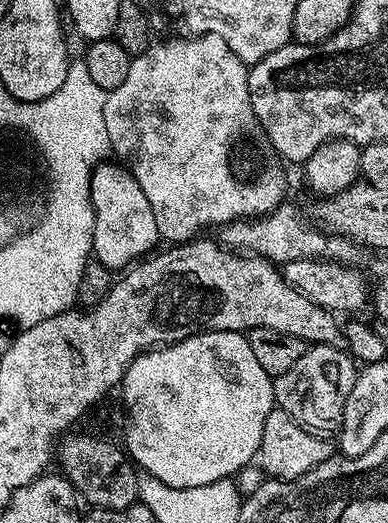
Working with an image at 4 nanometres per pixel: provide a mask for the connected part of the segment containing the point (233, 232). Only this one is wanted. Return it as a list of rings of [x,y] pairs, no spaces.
[[[284,205],[268,215],[260,215],[258,219],[241,219],[237,223],[227,224],[218,232],[217,239],[229,251],[258,255],[276,265],[302,259],[327,259],[330,263],[341,263],[349,268],[359,265],[355,263],[361,262],[364,254],[360,244],[352,243],[344,235],[328,235],[326,231],[320,231],[318,226],[309,225],[304,216],[303,219],[297,208]]]

